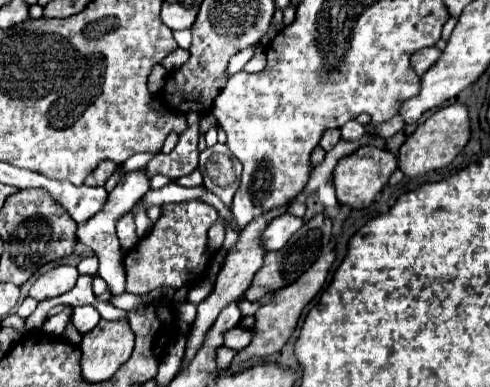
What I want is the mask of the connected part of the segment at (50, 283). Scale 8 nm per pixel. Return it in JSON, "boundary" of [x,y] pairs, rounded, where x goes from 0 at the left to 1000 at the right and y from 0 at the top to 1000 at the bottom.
{"boundary":[[[118,685],[98,705],[82,711],[78,726],[61,742],[61,767],[73,778],[90,778],[102,767],[118,767],[151,742],[159,721],[159,695],[147,685]]]}

